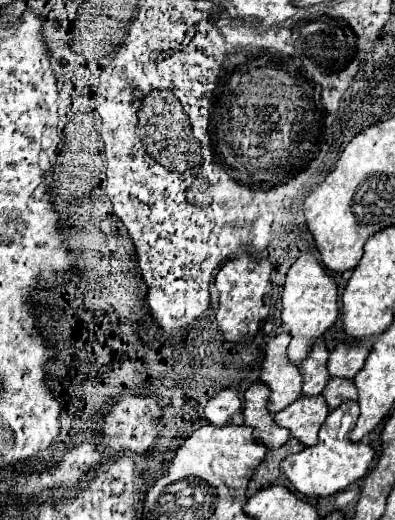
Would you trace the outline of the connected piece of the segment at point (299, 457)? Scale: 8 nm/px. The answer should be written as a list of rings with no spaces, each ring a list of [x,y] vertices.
[[[344,401],[338,409],[330,411],[330,415],[326,417],[318,433],[318,443],[314,447],[306,447],[300,453],[290,455],[280,463],[284,477],[292,483],[292,487],[298,493],[306,497],[328,497],[338,491],[344,491],[350,483],[366,475],[374,459],[374,449],[370,445],[352,443],[348,439],[348,433],[354,429],[356,419],[358,419],[358,403]]]

